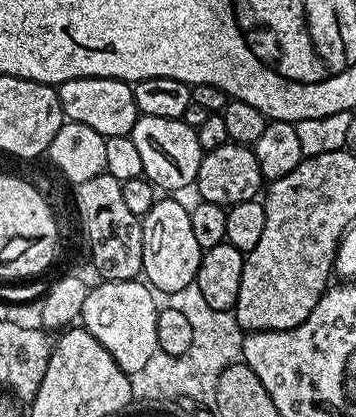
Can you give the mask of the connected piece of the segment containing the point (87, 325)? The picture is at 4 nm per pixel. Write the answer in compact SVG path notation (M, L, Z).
M139 279L132 281L99 281L87 291L82 311L82 326L103 344L116 360L117 366L132 374L149 364L158 351L156 320L160 309L153 289Z

